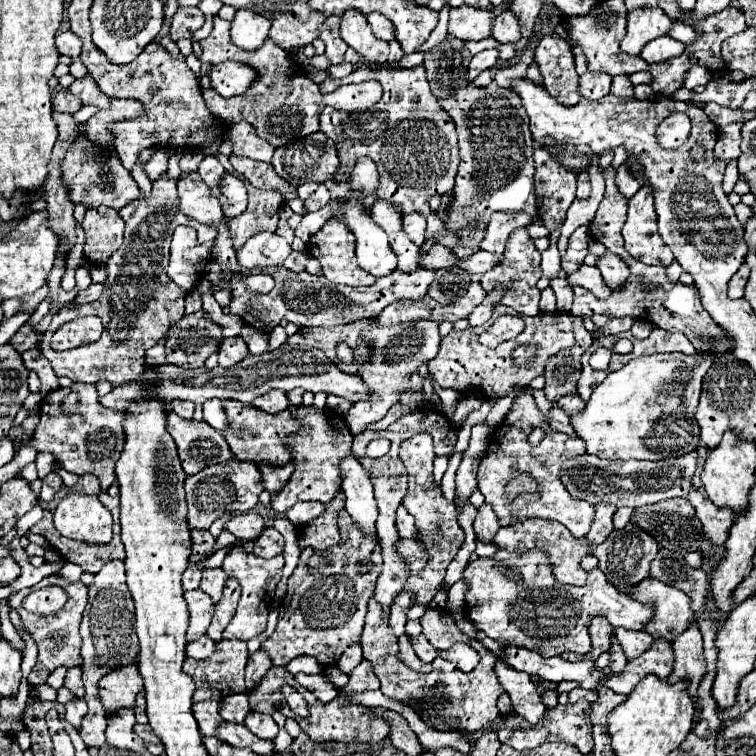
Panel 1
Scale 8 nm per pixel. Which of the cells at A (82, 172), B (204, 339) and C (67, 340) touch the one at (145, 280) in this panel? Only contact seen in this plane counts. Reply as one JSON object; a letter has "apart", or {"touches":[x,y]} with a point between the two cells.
{"A":{"touches":[129,203]},"B":{"touches":[171,324]},"C":{"touches":[78,345]}}

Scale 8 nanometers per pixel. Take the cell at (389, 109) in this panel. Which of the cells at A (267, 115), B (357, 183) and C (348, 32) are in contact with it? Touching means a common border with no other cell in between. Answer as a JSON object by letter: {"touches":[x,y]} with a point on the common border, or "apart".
{"A":{"touches":[318,121]},"B":{"touches":[377,171]},"C":{"touches":[372,65]}}

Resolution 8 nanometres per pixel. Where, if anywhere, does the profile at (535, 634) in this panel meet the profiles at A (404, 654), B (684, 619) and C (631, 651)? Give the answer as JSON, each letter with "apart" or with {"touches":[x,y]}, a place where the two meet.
{"A":"apart","B":{"touches":[642,604]},"C":{"touches":[628,629]}}

